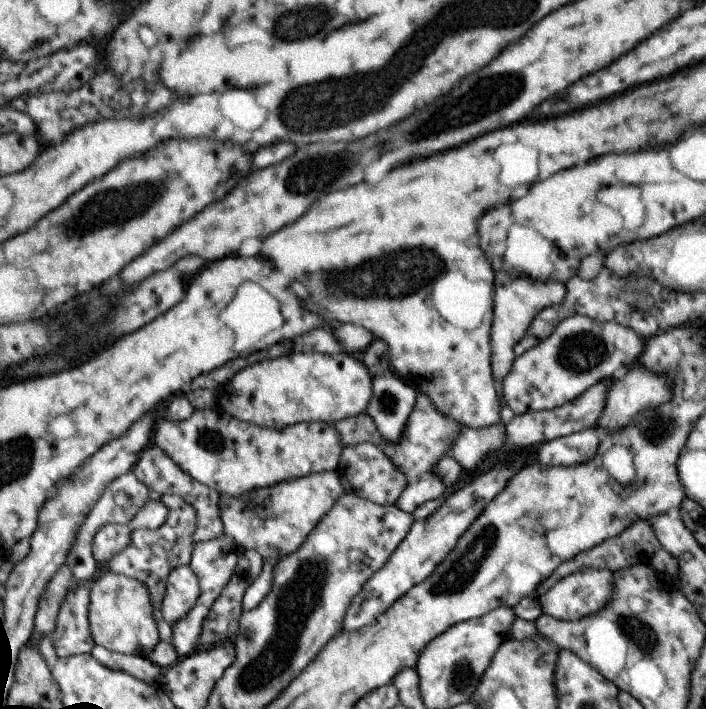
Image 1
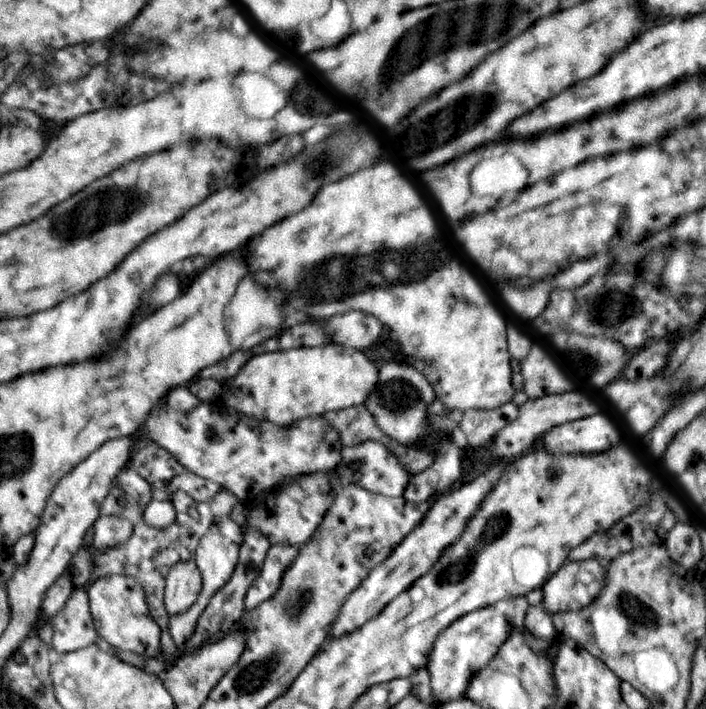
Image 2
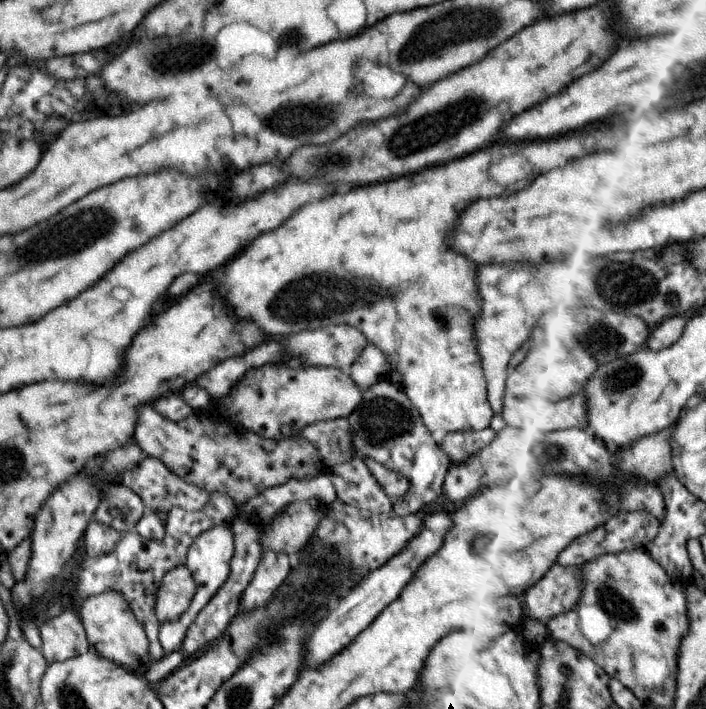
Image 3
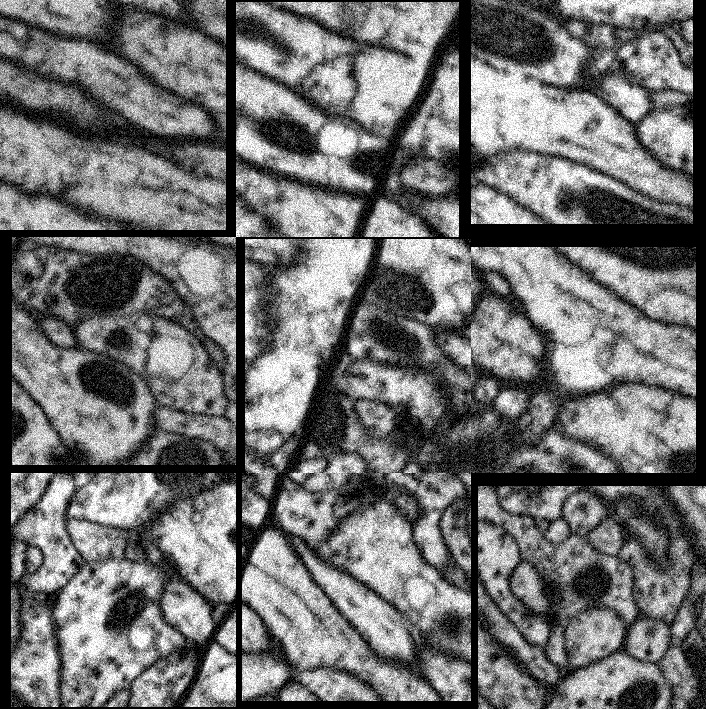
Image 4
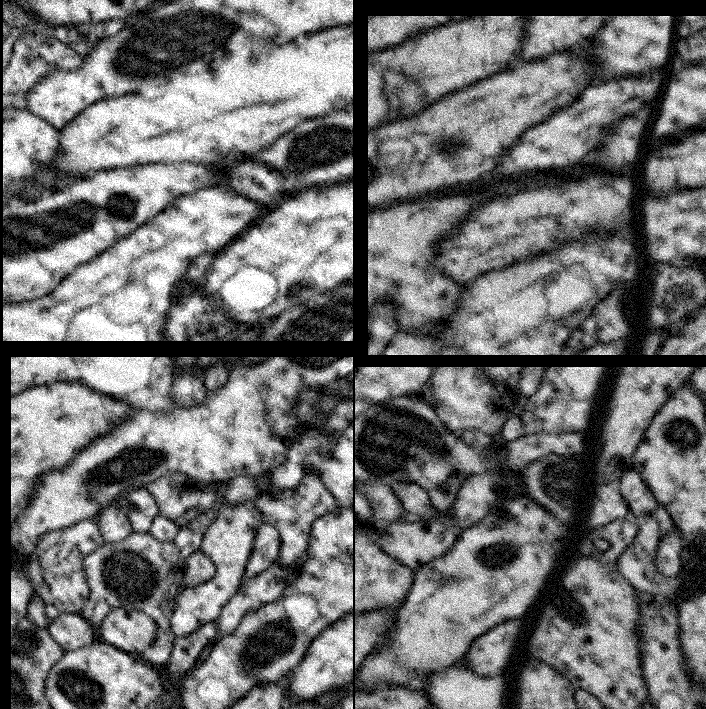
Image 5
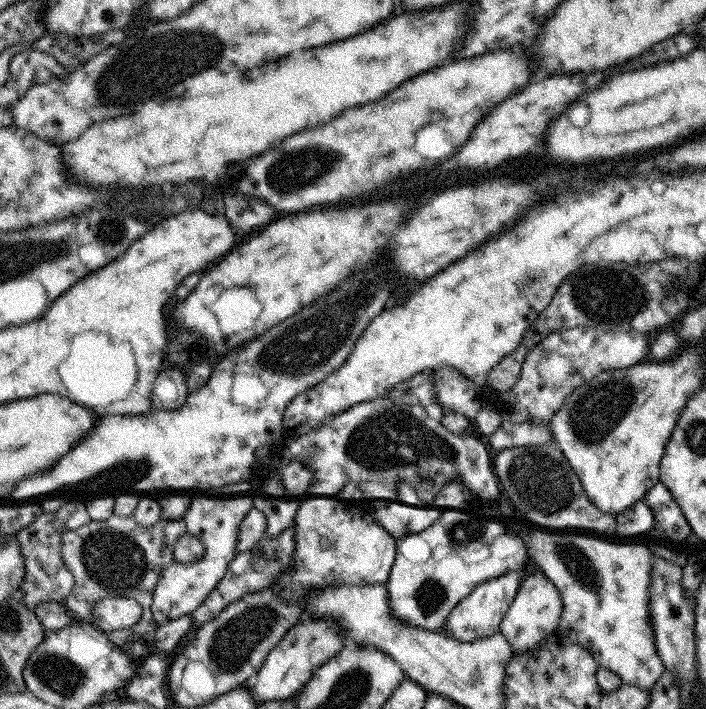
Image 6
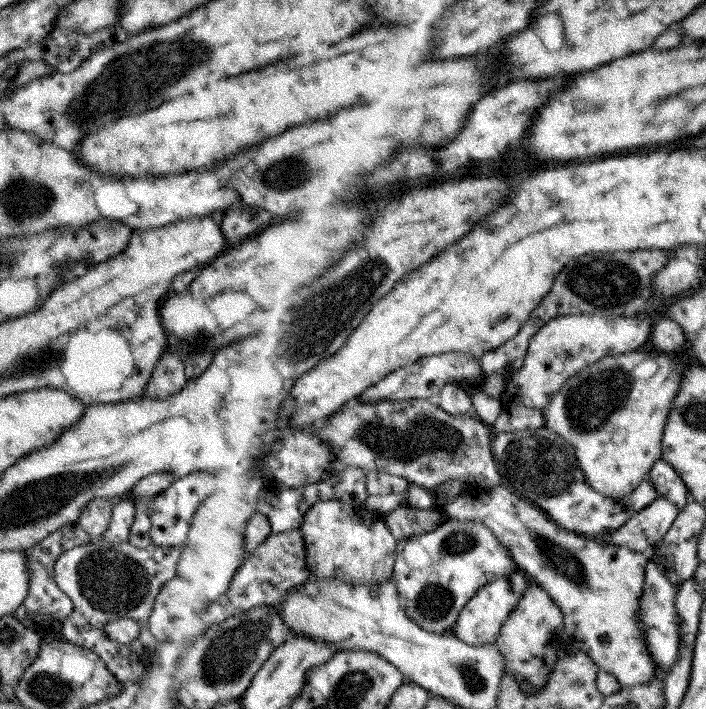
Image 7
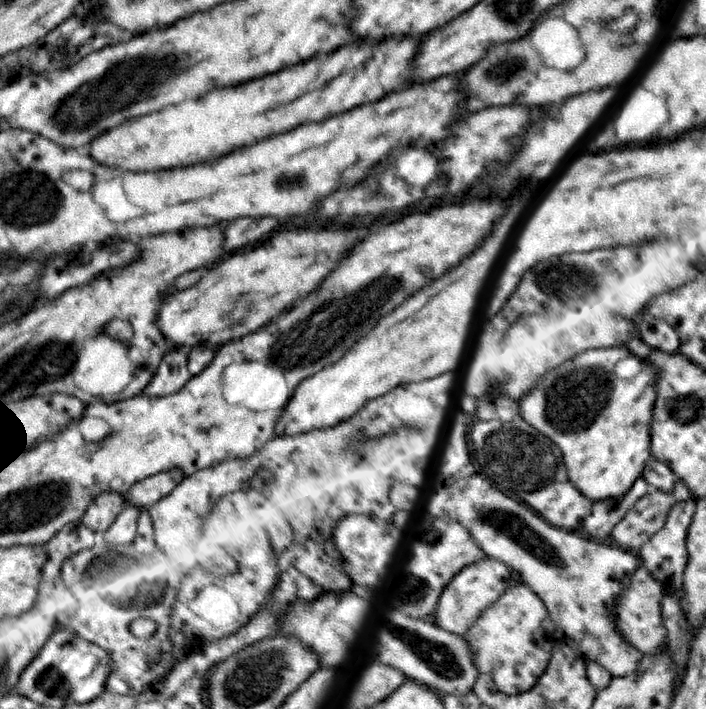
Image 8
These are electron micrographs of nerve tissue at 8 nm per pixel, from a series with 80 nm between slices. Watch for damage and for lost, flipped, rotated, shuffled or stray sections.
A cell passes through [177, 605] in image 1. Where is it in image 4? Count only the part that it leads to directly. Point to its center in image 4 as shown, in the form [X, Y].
[525, 585]

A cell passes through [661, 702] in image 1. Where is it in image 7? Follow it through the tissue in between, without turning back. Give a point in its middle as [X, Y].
[598, 585]

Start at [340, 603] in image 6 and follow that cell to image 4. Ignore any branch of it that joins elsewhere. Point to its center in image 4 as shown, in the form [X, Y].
[216, 686]

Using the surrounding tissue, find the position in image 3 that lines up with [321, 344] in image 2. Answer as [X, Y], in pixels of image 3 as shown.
[310, 360]

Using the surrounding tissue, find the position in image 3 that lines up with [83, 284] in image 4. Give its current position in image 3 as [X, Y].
[641, 282]

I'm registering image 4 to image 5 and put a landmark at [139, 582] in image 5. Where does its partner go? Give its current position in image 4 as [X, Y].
[584, 589]

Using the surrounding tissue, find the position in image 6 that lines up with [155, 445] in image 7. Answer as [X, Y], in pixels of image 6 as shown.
[156, 454]

